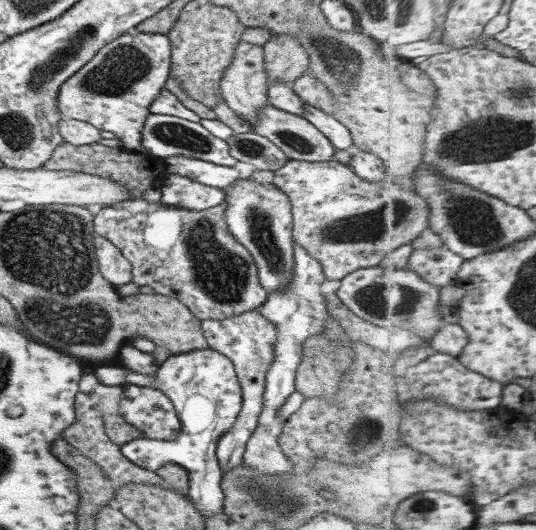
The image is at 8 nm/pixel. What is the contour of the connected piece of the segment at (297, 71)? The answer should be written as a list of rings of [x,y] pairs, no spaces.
[[[272,36],[263,44],[269,82],[294,82],[309,70],[309,51],[296,37]]]

